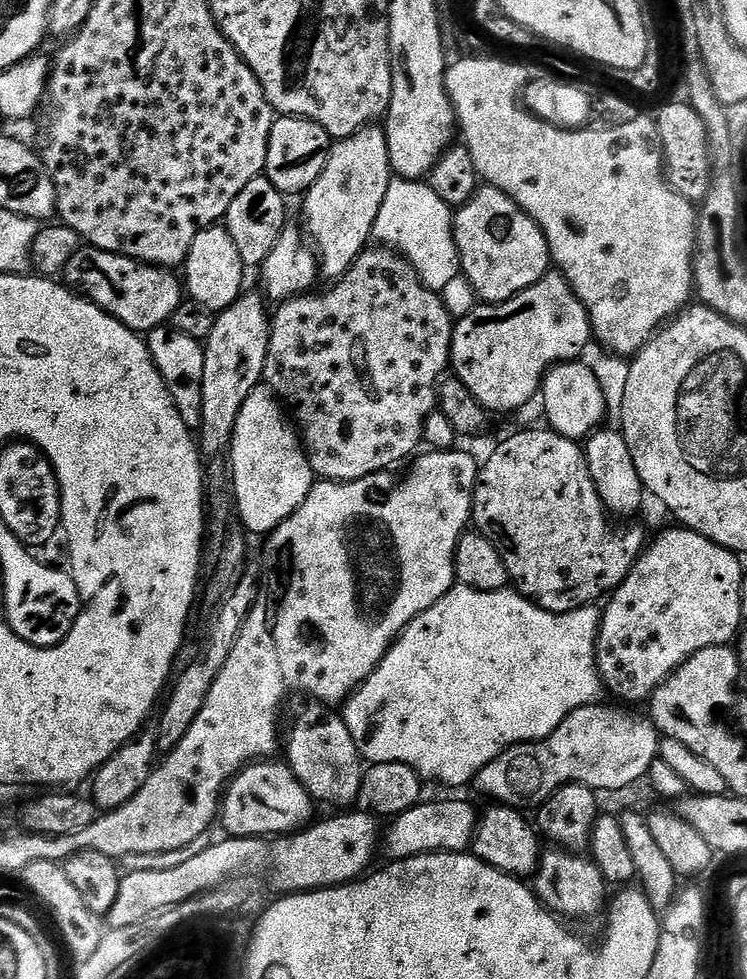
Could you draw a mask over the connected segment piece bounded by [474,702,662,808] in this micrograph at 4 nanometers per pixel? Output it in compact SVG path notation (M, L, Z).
M597 702L594 704L588 704L586 707L580 707L578 710L574 710L568 715L564 720L561 726L558 726L558 729L554 730L544 740L532 741L529 744L517 744L512 748L508 748L503 752L502 755L499 755L494 762L490 762L487 766L483 767L479 774L476 776L474 781L474 788L477 788L478 791L482 792L484 795L488 796L487 799L494 801L495 803L502 804L511 804L515 807L527 808L526 806L533 804L533 806L544 803L562 786L569 783L581 783L586 785L588 788L595 792L616 792L618 790L624 790L628 786L636 783L638 780L643 781L647 775L650 766L655 762L659 757L660 751L660 741L662 739L660 732L657 730L657 726L651 720L651 717L647 715L634 714L626 710L620 710L618 708L613 709L610 706L602 706L603 703Z

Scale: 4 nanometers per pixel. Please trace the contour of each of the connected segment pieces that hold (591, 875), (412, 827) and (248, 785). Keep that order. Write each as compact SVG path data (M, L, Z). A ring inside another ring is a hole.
M552 846L549 849L549 852L548 849L541 851L540 867L536 869L530 880L540 903L549 912L565 921L588 920L599 912L601 915L610 892L608 881L602 878L602 870L598 870L596 863L587 855L570 852L567 848L559 846Z
M436 800L433 804L421 802L415 804L410 810L406 810L401 816L395 817L392 824L382 836L382 852L388 855L389 861L404 860L407 856L419 856L429 852L462 852L467 853L472 846L472 840L476 836L478 812L475 812L464 800Z
M265 758L232 777L220 801L218 824L232 838L280 838L309 827L314 820L312 807L311 794L298 782L289 764L280 758Z

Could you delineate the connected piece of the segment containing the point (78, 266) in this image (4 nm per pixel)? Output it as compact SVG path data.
M84 246L74 254L74 258L70 258L70 262L66 262L62 280L85 300L98 305L103 312L109 312L130 331L147 334L156 328L165 327L171 321L174 310L178 310L182 299L182 284L172 276L175 275L171 271L142 264L128 256Z

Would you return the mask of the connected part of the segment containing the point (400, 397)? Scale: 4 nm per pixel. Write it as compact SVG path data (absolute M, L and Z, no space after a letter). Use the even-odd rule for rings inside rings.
M383 246L369 247L357 258L348 273L329 288L332 288L329 292L317 291L315 294L295 296L294 299L284 301L275 309L274 315L271 317L270 350L264 367L263 383L271 388L286 405L287 411L298 429L298 435L304 445L304 453L308 456L313 473L320 480L350 482L358 478L366 478L375 472L395 469L394 466L399 460L406 459L405 461L407 461L417 451L415 448L421 447L426 418L438 408L437 385L445 379L452 363L454 318L446 310L440 293L425 288L424 283L418 278L418 274L410 267L408 261Z

